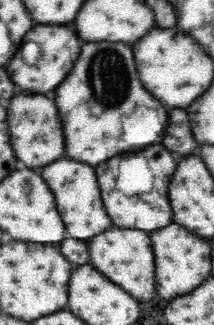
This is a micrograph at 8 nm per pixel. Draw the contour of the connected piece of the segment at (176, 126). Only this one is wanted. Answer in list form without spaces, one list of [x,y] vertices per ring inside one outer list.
[[[172,109],[170,111],[170,121],[159,140],[162,145],[170,151],[180,155],[192,155],[198,149],[198,141],[194,139],[192,125],[188,119],[188,113],[182,109]]]

